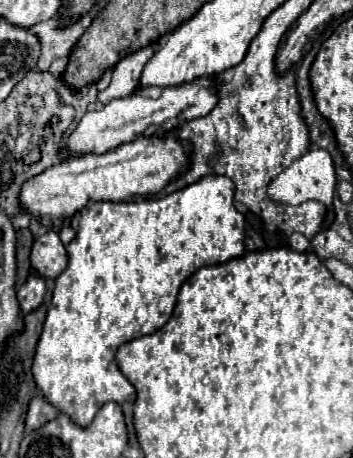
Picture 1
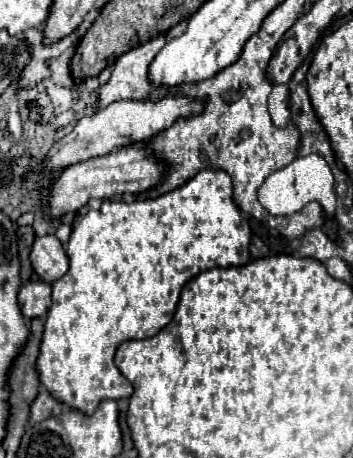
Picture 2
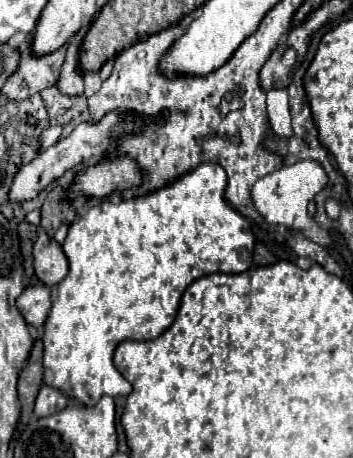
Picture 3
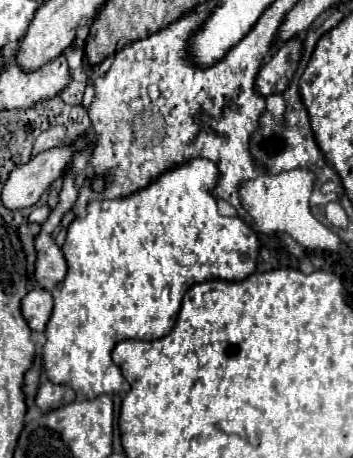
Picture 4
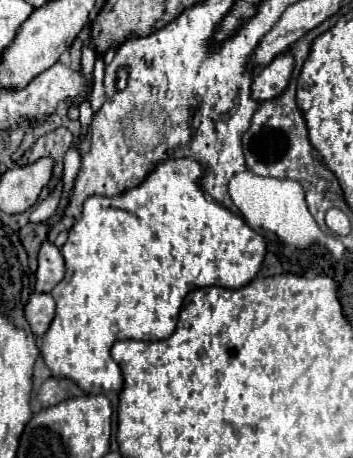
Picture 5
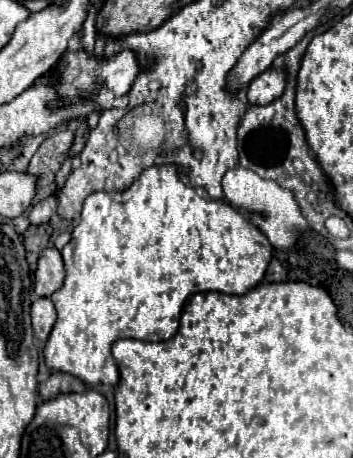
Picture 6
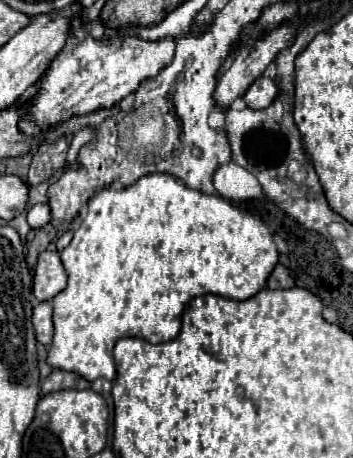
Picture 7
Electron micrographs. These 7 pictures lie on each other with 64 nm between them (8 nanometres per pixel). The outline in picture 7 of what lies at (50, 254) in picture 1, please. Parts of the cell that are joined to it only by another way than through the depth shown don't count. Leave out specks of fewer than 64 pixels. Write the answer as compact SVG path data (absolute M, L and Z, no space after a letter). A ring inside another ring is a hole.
M44 250L38 256L34 284L32 284L32 292L34 292L36 300L38 302L52 300L58 292L62 292L66 288L66 278L68 276L60 262L60 254L52 252L52 250Z

